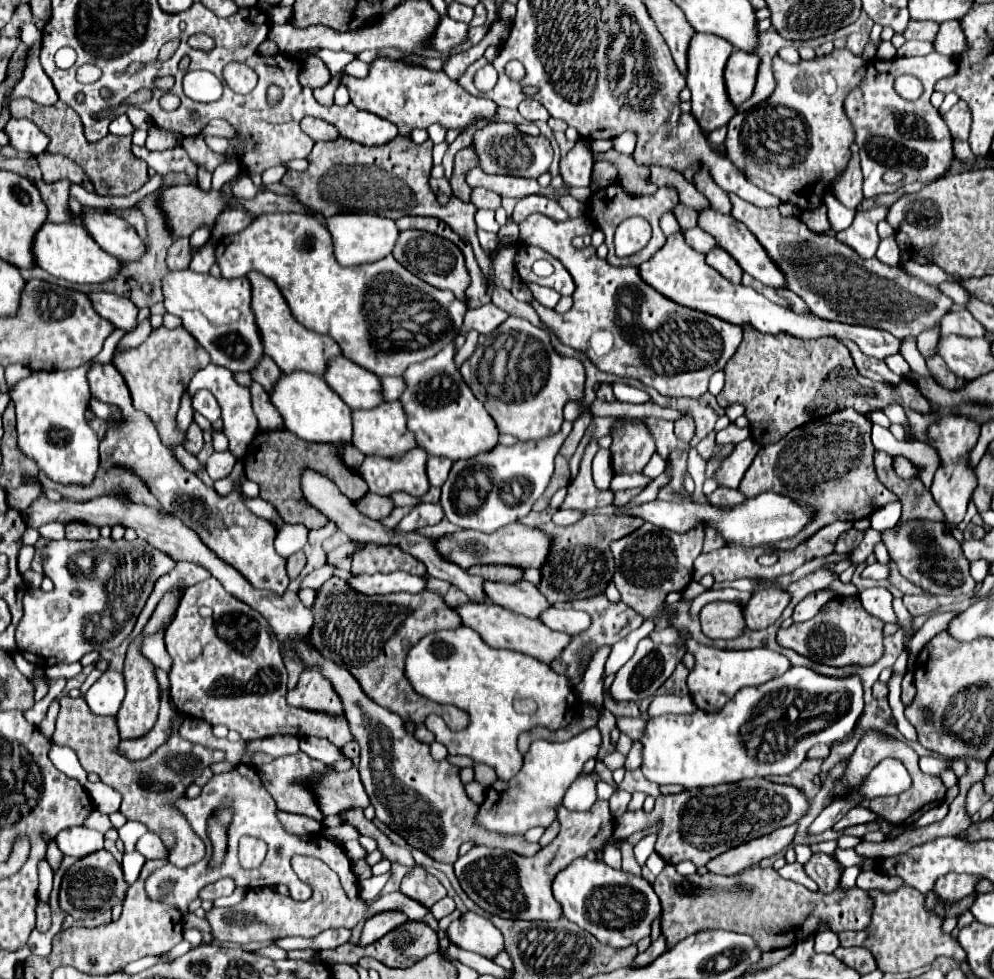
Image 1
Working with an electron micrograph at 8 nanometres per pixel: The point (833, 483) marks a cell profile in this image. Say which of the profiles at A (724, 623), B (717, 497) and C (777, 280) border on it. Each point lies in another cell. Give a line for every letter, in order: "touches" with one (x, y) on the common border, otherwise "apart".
A: apart
B: touches (741, 492)
C: apart

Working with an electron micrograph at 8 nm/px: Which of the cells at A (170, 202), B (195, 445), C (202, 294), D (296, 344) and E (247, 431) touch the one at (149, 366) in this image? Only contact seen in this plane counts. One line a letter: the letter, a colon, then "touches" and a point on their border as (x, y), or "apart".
A: apart
B: touches (185, 439)
C: touches (197, 341)
D: apart
E: touches (195, 373)

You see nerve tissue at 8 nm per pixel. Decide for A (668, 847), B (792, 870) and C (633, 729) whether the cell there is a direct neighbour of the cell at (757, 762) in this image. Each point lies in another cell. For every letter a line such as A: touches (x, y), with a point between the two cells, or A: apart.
A: touches (722, 783)
B: apart
C: touches (644, 730)

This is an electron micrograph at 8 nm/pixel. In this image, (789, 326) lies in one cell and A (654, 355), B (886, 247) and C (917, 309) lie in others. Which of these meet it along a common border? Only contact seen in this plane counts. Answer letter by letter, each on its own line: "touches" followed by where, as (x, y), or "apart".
A: touches (681, 303)
B: apart
C: touches (857, 324)

